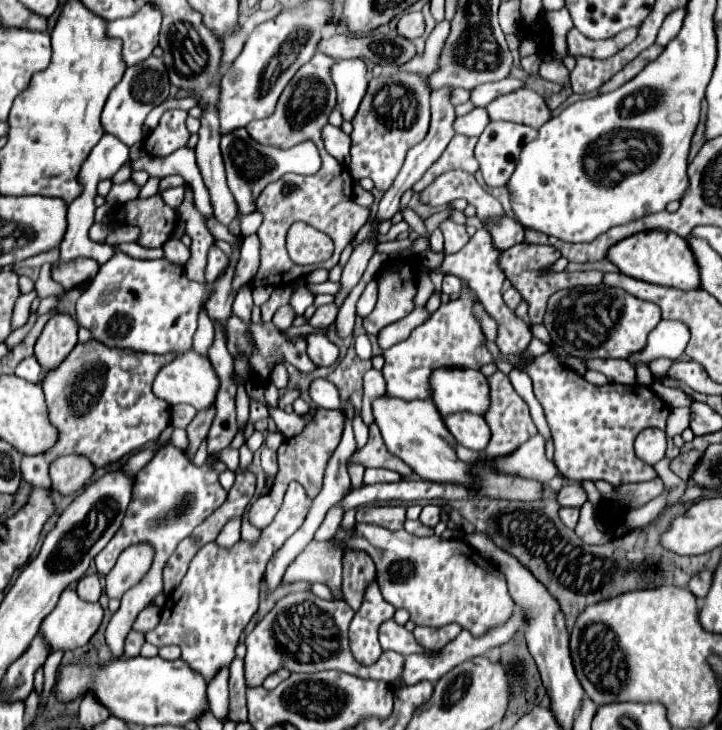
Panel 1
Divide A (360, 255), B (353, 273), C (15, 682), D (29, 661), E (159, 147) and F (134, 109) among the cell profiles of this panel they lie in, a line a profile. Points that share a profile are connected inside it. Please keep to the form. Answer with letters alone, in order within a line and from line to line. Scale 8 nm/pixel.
A B
C D
E
F

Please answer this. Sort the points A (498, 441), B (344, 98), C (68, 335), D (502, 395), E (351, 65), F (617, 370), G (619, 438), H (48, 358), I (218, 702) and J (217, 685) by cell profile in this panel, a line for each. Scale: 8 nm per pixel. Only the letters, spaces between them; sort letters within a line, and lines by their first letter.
A D
B E
C H
F
G
I J

